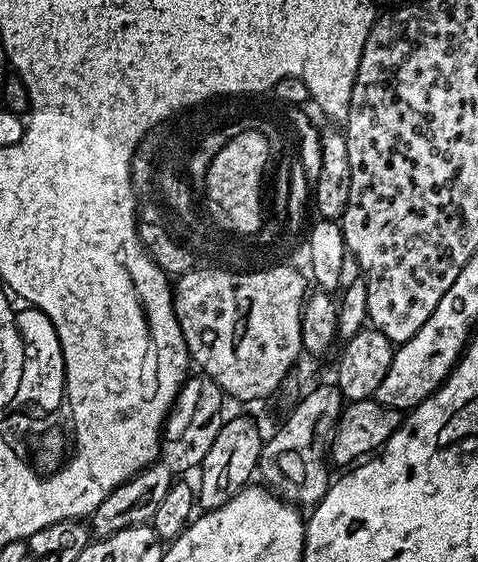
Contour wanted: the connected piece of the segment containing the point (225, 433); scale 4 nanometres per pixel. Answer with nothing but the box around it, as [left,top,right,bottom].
[197,418,265,511]

